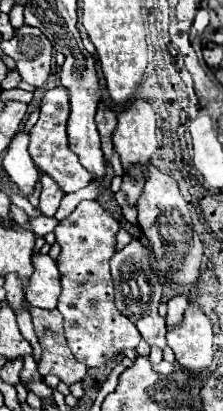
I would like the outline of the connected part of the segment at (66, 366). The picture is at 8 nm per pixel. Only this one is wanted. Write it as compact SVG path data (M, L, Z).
M30 308L30 314L44 350L42 360L38 364L38 372L42 376L56 374L68 386L80 382L86 374L86 366L74 358L74 354L66 344L62 314L58 310L42 310L42 308Z

